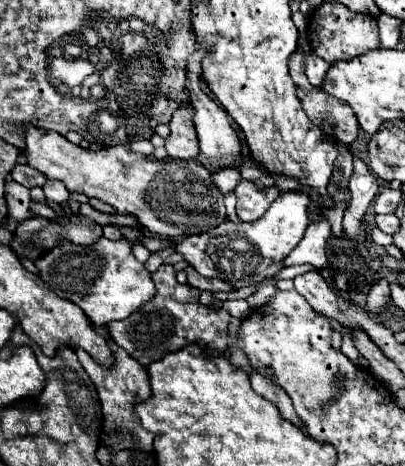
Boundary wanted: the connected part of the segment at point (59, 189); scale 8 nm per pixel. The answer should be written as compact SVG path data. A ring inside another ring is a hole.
M47 181L43 185L43 191L45 191L47 199L53 199L57 203L63 203L63 201L69 199L69 191L67 191L67 187L61 181L59 183L57 181Z

